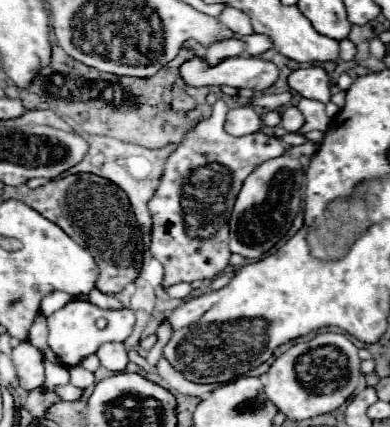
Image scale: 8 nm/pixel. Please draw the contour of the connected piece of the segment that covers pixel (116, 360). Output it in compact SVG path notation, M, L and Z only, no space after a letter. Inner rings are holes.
M110 341L110 343L102 343L100 349L96 351L102 367L110 369L110 371L124 371L128 365L128 353L124 351L122 343Z

